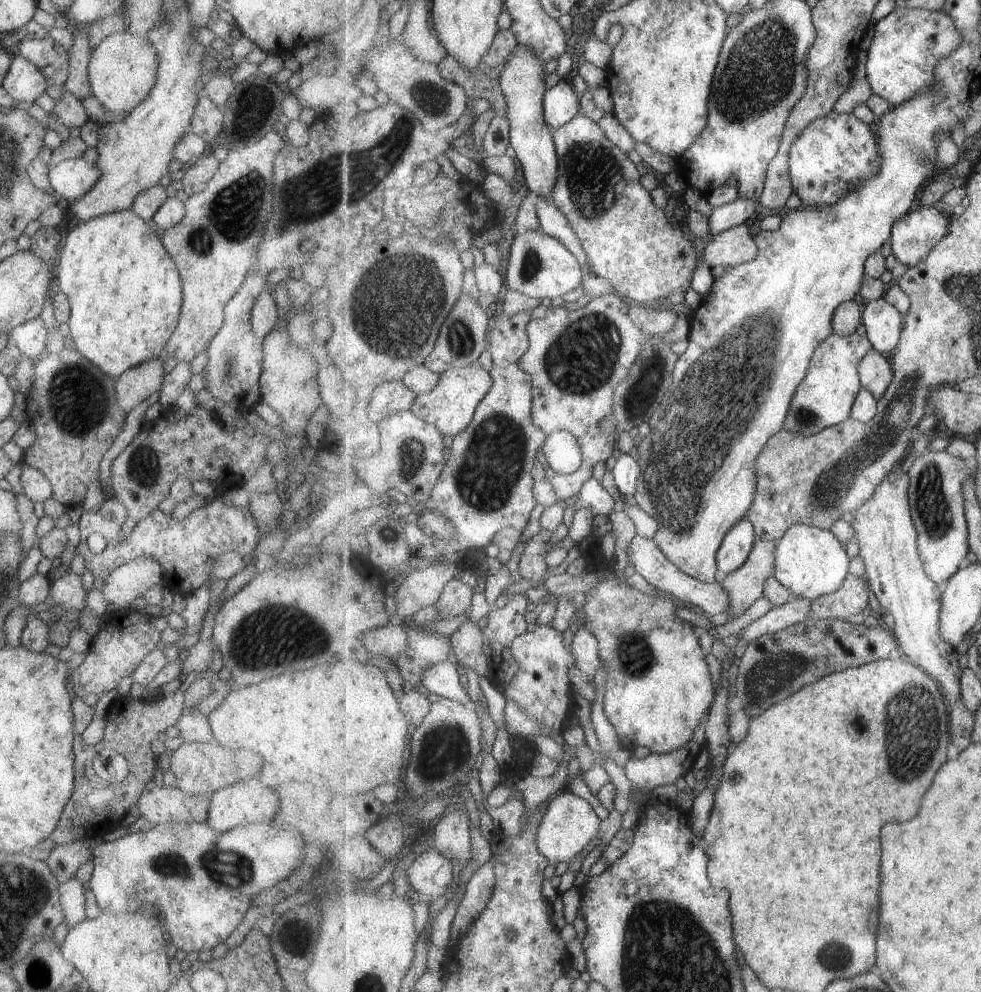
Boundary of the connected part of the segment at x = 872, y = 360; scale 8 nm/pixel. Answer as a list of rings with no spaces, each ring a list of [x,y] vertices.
[[[874,349],[861,364],[861,377],[863,386],[869,388],[876,398],[882,400],[895,377],[890,357]]]

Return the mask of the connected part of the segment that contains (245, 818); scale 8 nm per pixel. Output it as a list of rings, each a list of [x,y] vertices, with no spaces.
[[[248,780],[248,782],[240,782],[240,784],[234,784],[234,786],[222,788],[222,790],[212,794],[209,805],[206,824],[210,828],[214,828],[216,832],[228,832],[234,826],[244,826],[244,824],[252,824],[252,822],[268,824],[268,822],[274,820],[274,816],[280,808],[278,796],[270,788],[262,786],[260,780]]]

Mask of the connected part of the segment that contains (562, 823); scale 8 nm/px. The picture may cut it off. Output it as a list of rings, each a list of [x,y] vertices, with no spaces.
[[[570,789],[564,790],[546,807],[546,814],[539,830],[539,845],[541,851],[551,860],[552,864],[570,862],[574,864],[580,852],[598,837],[601,831],[602,818],[598,816],[596,808]]]

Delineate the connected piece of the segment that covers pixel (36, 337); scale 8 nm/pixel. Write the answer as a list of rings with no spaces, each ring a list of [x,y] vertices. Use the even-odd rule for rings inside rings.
[[[40,317],[18,325],[8,333],[11,343],[21,350],[22,356],[26,355],[33,361],[36,361],[42,353],[48,352],[46,334],[46,326]]]

